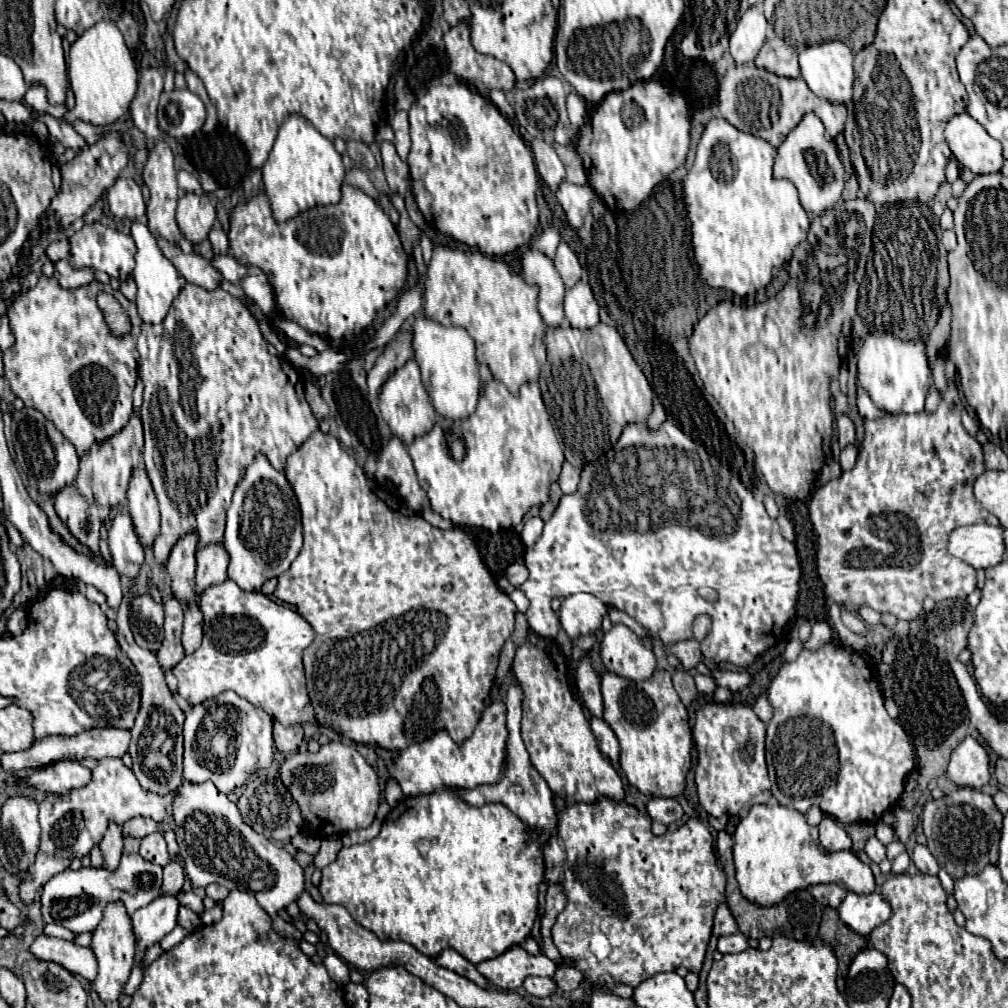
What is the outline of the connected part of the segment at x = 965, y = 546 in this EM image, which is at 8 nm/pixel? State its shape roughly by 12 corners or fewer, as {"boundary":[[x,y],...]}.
{"boundary":[[959,526],[949,552],[977,570],[1005,552],[1003,528]]}

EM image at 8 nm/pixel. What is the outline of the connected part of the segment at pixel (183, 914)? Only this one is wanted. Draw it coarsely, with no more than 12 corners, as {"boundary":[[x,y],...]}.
{"boundary":[[179,908],[177,922],[193,932],[201,926],[199,916],[185,908]]}

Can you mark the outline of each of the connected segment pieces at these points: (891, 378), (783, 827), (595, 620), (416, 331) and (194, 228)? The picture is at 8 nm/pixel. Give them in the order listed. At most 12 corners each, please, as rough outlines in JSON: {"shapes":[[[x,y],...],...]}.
{"shapes":[[[869,334],[857,384],[873,404],[919,408],[933,384],[925,340]],[[755,804],[735,830],[741,894],[761,906],[815,884],[875,890],[793,808]],[[591,594],[561,602],[559,622],[571,640],[597,632],[607,606]],[[413,324],[415,360],[437,414],[475,412],[475,342],[459,326]],[[185,192],[177,206],[183,236],[203,242],[215,222],[207,194]]]}

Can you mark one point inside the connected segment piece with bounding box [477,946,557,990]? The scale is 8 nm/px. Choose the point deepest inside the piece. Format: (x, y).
(508, 971)

